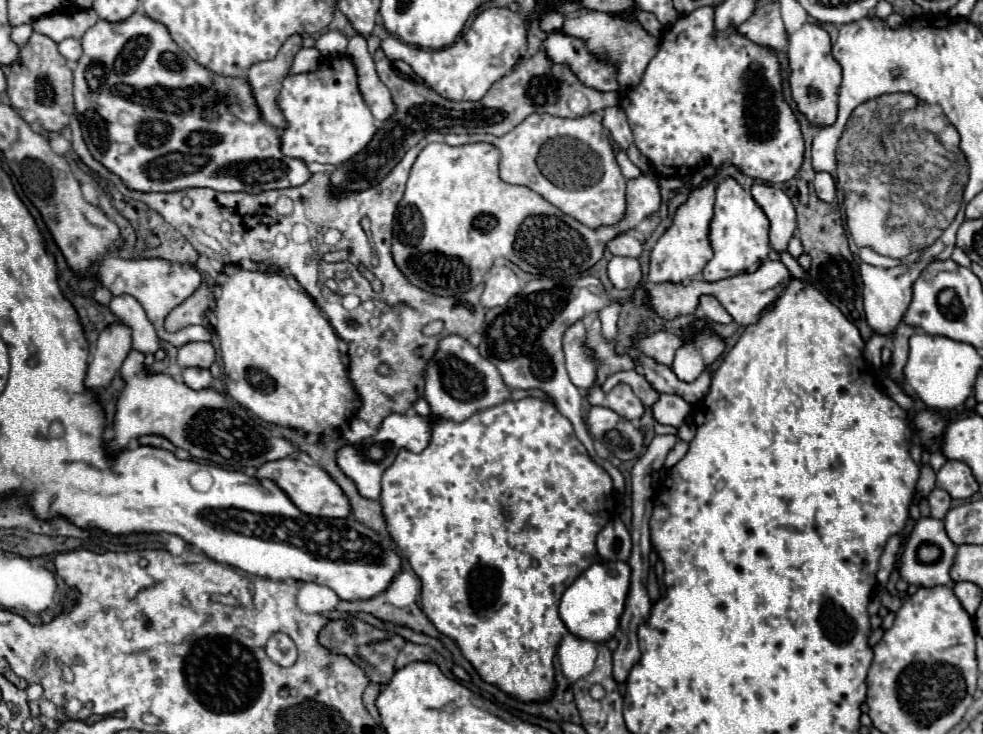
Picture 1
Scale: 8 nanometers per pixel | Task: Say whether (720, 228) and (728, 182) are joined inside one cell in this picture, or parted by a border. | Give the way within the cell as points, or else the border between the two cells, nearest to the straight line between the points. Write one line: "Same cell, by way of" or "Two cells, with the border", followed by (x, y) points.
Same cell, by way of (731, 212), (720, 199)

